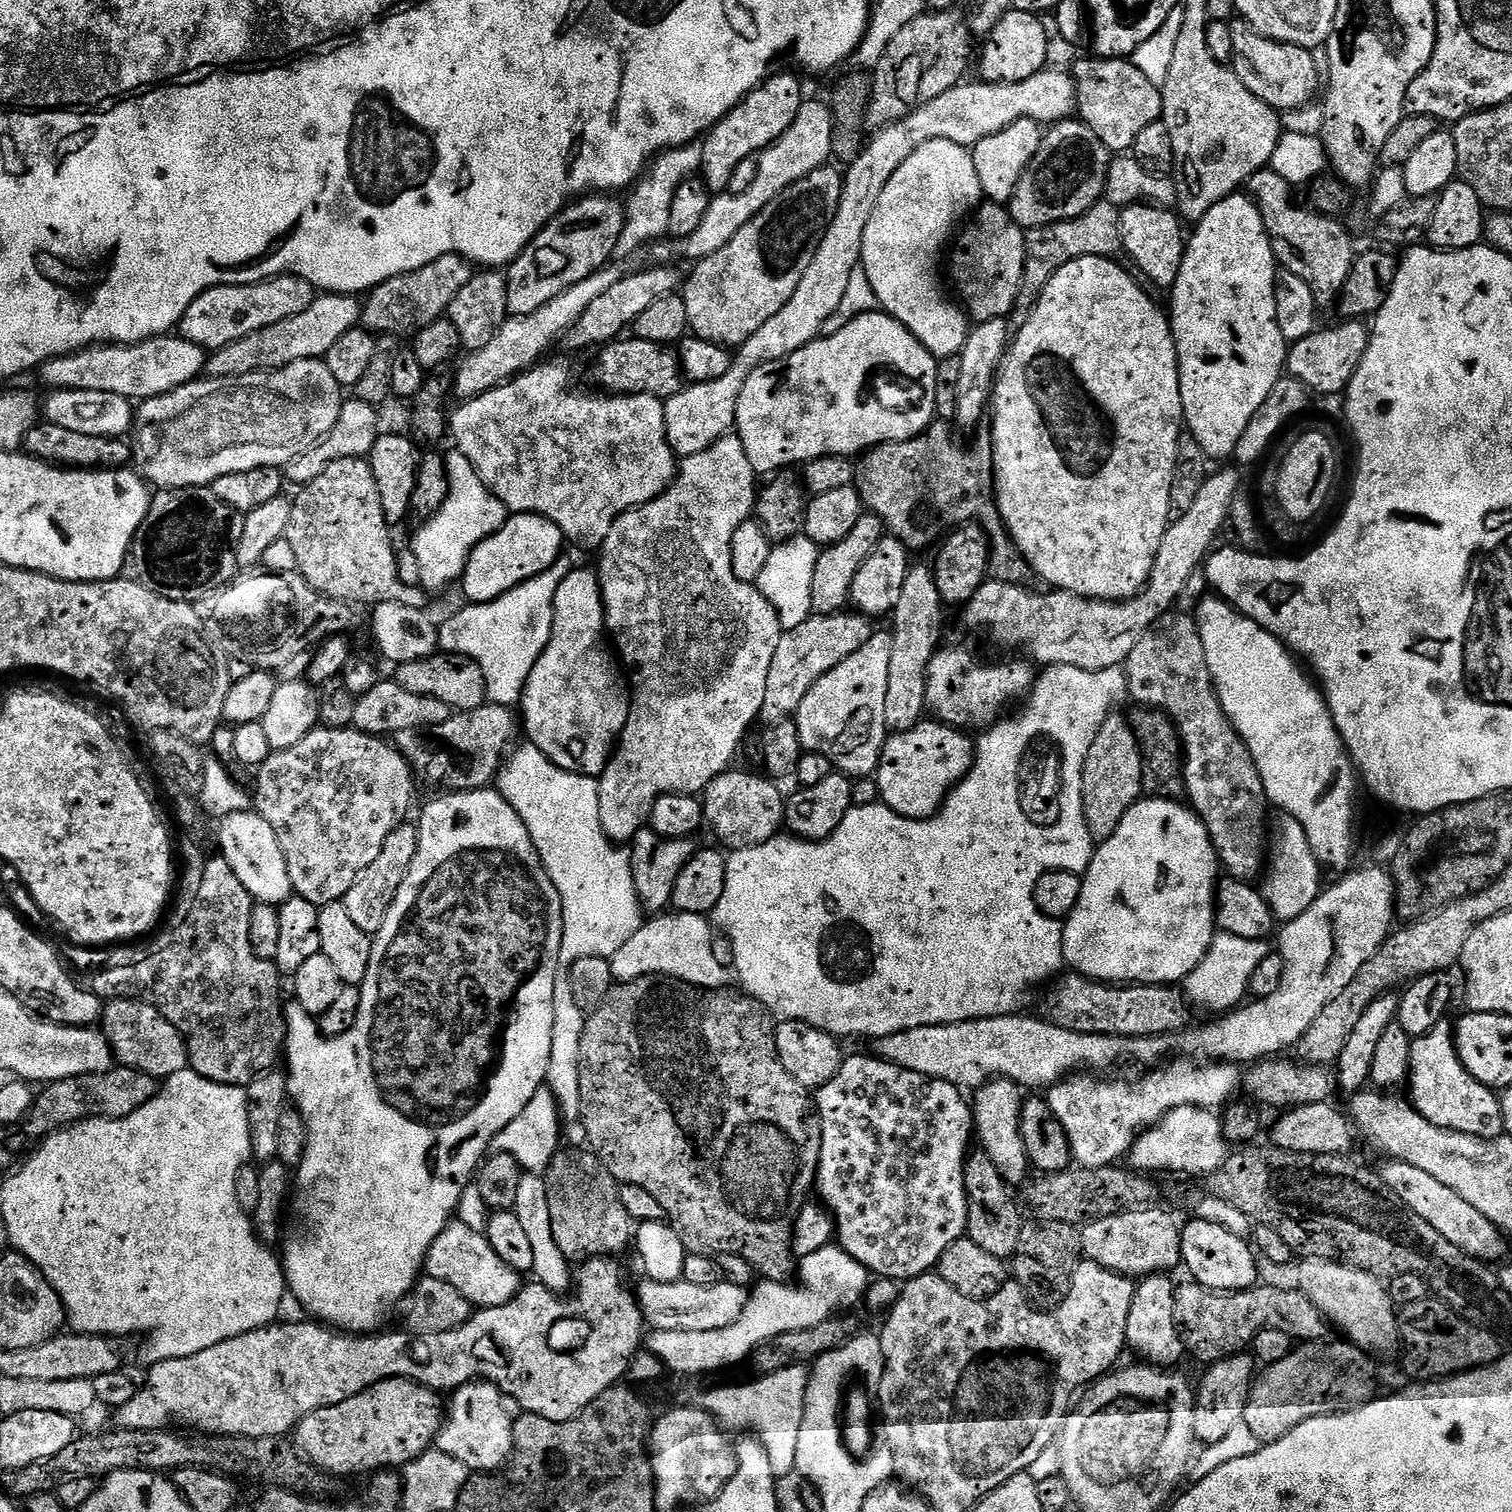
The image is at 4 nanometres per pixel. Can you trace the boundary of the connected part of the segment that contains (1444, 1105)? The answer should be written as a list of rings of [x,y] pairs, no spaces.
[[[1442,1019],[1437,1022],[1425,1036],[1417,1036],[1412,1040],[1412,1049],[1410,1050],[1410,1058],[1408,1059],[1408,1070],[1406,1075],[1406,1085],[1408,1084],[1408,1092],[1412,1095],[1410,1097],[1410,1104],[1415,1111],[1434,1126],[1439,1128],[1445,1128],[1446,1130],[1454,1130],[1455,1132],[1461,1132],[1462,1134],[1470,1134],[1471,1136],[1477,1136],[1483,1140],[1497,1140],[1500,1136],[1505,1135],[1504,1131],[1504,1119],[1502,1118],[1502,1110],[1500,1109],[1500,1096],[1497,1095],[1493,1089],[1487,1088],[1485,1084],[1480,1084],[1478,1081],[1467,1072],[1462,1066],[1460,1061],[1460,1055],[1456,1052],[1456,1042],[1454,1039],[1454,1028],[1447,1019]]]

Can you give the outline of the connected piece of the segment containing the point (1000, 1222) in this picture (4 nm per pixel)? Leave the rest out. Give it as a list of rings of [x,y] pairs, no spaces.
[[[976,1150],[967,1157],[964,1166],[964,1193],[968,1203],[967,1239],[973,1240],[986,1254],[994,1254],[994,1258],[1007,1261],[1016,1252],[1018,1234],[1022,1227],[1019,1203],[1012,1201],[1013,1189],[1004,1175],[990,1162],[990,1158],[982,1150]]]

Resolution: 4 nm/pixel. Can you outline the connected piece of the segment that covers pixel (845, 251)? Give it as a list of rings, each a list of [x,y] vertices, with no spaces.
[[[1045,70],[1022,82],[1010,82],[1009,84],[968,83],[955,84],[953,88],[946,90],[946,94],[938,94],[938,98],[934,98],[934,102],[926,102],[926,106],[912,112],[905,120],[879,129],[873,135],[876,137],[873,140],[871,137],[865,143],[864,148],[853,159],[856,161],[849,166],[848,172],[846,168],[843,173],[844,189],[842,190],[842,198],[838,202],[838,214],[834,214],[834,222],[830,222],[822,242],[818,242],[818,250],[814,250],[814,258],[810,258],[810,266],[806,266],[806,274],[802,274],[802,282],[798,282],[798,290],[794,290],[790,302],[786,302],[786,306],[782,306],[782,310],[778,310],[778,314],[771,316],[761,328],[754,330],[754,334],[750,338],[746,338],[744,344],[735,349],[730,370],[726,370],[726,374],[722,374],[722,378],[714,378],[714,382],[704,382],[703,384],[689,383],[681,392],[664,401],[666,438],[677,457],[683,458],[698,454],[735,429],[736,407],[740,391],[746,378],[750,378],[750,374],[754,374],[754,370],[758,370],[758,366],[766,366],[775,360],[785,360],[790,354],[802,350],[820,336],[826,318],[830,318],[830,314],[834,314],[834,310],[838,310],[838,306],[842,303],[842,298],[846,294],[846,286],[850,282],[850,274],[854,274],[854,270],[861,267],[862,238],[866,234],[866,222],[870,222],[870,214],[874,214],[874,206],[878,206],[878,197],[881,196],[886,182],[890,182],[894,170],[898,170],[898,166],[902,166],[902,162],[906,162],[906,158],[910,158],[910,154],[914,154],[914,150],[918,146],[922,146],[926,142],[945,140],[971,149],[982,138],[990,138],[990,134],[998,134],[1002,130],[1006,130],[1006,126],[1019,120],[1034,120],[1041,126],[1051,126],[1059,121],[1069,119],[1074,112],[1074,81],[1067,71]]]

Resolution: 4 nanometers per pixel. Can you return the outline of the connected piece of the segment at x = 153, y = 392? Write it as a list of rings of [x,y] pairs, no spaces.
[[[169,334],[167,336],[155,336],[152,340],[143,340],[141,344],[110,344],[107,346],[93,346],[90,348],[84,348],[81,352],[71,352],[69,356],[55,356],[53,360],[48,360],[46,363],[40,365],[38,369],[38,375],[49,384],[49,389],[59,390],[62,388],[73,388],[74,390],[106,390],[109,394],[120,394],[122,398],[133,402],[143,402],[154,398],[155,396],[161,396],[167,392],[173,392],[176,388],[186,386],[191,380],[197,379],[205,371],[206,368],[206,352],[205,349],[198,347],[194,342],[184,339],[179,334]]]

